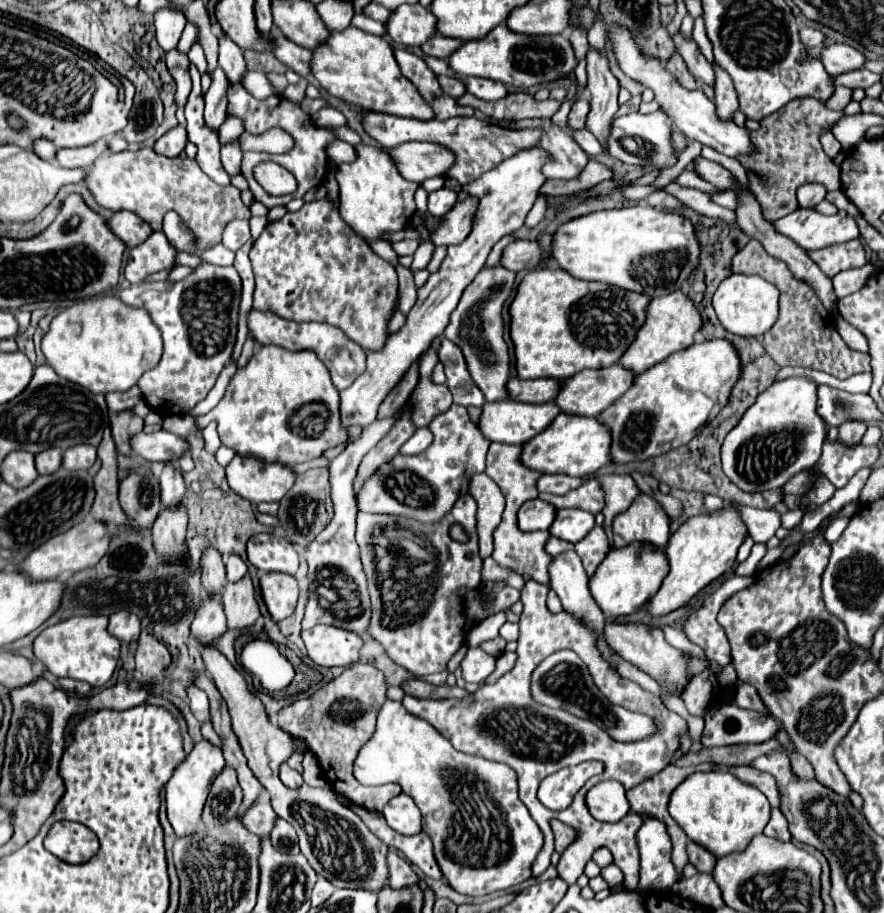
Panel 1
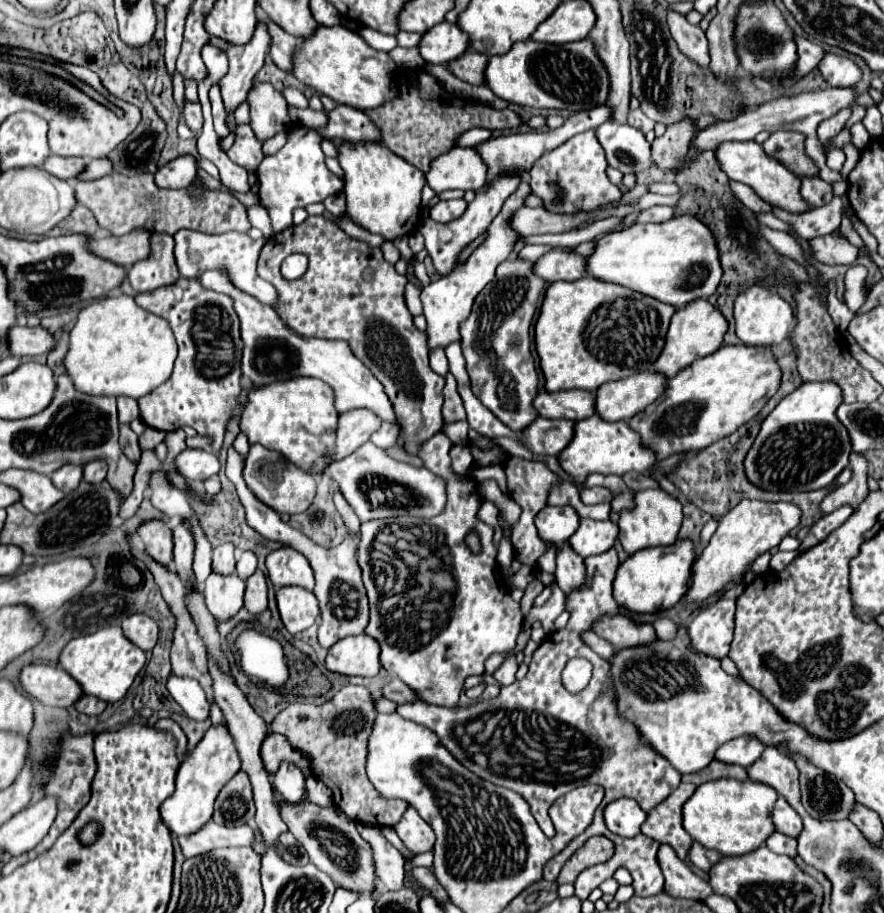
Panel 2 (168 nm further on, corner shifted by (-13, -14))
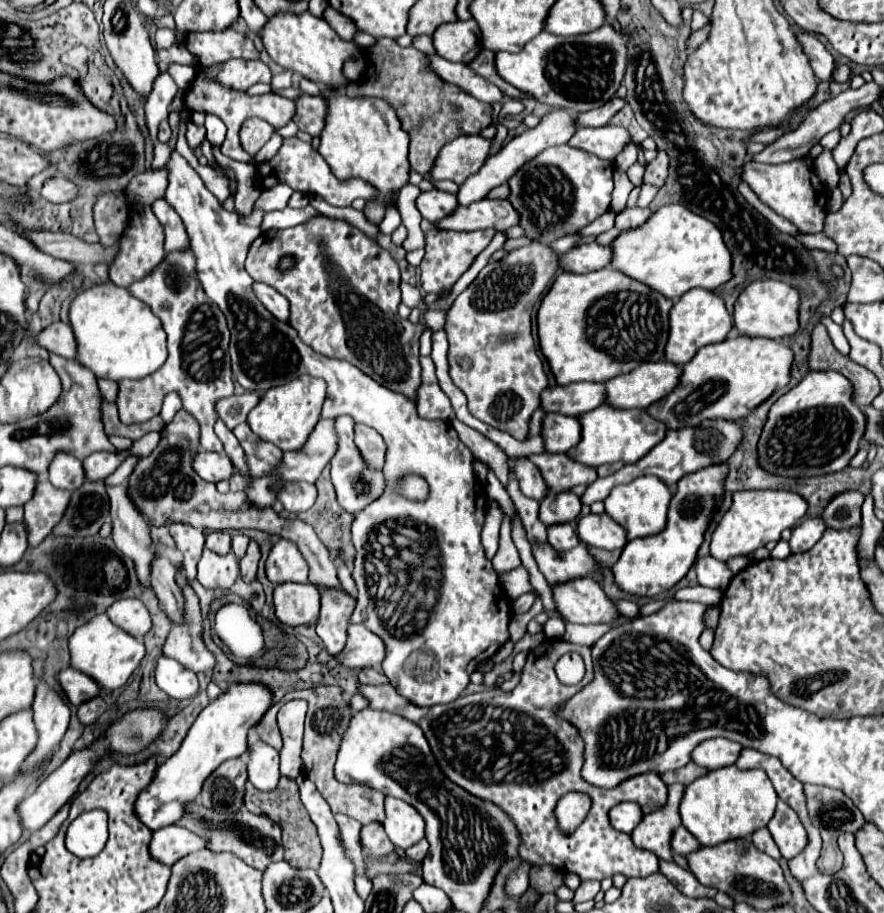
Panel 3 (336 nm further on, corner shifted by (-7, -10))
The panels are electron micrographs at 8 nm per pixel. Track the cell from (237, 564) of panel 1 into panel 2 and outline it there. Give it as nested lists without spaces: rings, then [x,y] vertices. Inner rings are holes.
[[[245,551],[239,555],[239,561],[237,561],[237,575],[241,581],[247,581],[257,569],[257,559],[255,555],[251,555],[251,551]]]

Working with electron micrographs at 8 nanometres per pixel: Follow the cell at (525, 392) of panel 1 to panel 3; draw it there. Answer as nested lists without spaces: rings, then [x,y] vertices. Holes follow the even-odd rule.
[[[579,381],[571,385],[555,385],[543,391],[541,395],[541,407],[543,411],[551,413],[561,413],[561,415],[571,415],[579,417],[601,403],[605,403],[607,391],[605,385],[601,383],[591,383],[591,381]]]

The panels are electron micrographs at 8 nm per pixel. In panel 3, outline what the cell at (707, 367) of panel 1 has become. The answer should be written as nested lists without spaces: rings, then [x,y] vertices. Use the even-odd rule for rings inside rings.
[[[729,337],[715,345],[705,345],[683,367],[683,377],[673,393],[647,407],[647,411],[665,421],[669,429],[695,427],[703,419],[743,419],[757,405],[773,395],[775,389],[783,389],[791,379],[793,351],[789,345],[777,339],[757,337]]]

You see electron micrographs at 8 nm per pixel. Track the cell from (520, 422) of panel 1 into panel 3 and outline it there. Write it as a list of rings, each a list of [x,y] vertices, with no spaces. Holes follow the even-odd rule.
[[[547,413],[543,419],[543,439],[549,453],[567,453],[581,441],[581,423],[577,417]]]

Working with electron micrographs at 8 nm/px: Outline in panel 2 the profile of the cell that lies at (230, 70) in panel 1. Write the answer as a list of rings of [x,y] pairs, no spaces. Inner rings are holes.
[[[257,83],[249,89],[247,103],[251,107],[251,127],[259,141],[285,131],[291,125],[285,97],[271,83]]]

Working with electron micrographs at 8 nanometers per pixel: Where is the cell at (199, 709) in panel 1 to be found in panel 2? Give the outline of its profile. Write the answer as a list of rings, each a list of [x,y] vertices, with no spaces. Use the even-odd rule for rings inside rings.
[[[171,675],[167,689],[171,693],[171,697],[183,707],[183,711],[195,719],[195,721],[205,721],[209,717],[209,709],[211,705],[207,703],[205,691],[201,689],[201,685],[195,679],[189,677],[177,677]]]

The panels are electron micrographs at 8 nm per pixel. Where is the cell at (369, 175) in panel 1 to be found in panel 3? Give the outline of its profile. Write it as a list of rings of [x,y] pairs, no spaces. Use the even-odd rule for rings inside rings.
[[[329,87],[323,89],[321,95],[327,101],[327,117],[325,129],[321,131],[319,153],[339,179],[361,177],[369,183],[375,183],[375,187],[379,189],[379,197],[373,203],[367,203],[363,213],[371,223],[379,225],[385,215],[385,199],[391,201],[393,193],[409,181],[409,135],[403,131],[401,121],[387,99],[349,97],[345,95],[345,91],[331,91]]]

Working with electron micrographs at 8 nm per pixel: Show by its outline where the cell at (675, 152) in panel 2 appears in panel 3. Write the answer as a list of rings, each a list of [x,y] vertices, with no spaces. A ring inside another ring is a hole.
[[[657,153],[655,161],[647,163],[647,169],[645,169],[645,177],[643,177],[643,183],[645,185],[655,185],[655,187],[661,187],[667,179],[667,167],[669,167],[669,157],[665,153]]]

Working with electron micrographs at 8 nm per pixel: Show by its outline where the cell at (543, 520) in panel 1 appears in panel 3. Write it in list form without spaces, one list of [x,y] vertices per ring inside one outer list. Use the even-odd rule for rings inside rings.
[[[563,491],[557,495],[547,495],[541,501],[539,519],[545,525],[553,523],[573,523],[575,517],[581,513],[581,499],[573,491]]]

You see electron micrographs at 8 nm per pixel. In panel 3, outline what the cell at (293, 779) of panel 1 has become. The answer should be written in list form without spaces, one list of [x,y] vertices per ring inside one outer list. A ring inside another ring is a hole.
[[[255,741],[247,749],[249,753],[249,763],[247,763],[247,777],[249,781],[261,789],[261,791],[271,791],[277,787],[279,781],[279,751],[269,747],[263,741]]]

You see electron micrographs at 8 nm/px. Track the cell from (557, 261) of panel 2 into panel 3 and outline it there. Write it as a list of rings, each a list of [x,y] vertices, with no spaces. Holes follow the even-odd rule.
[[[583,243],[561,255],[561,269],[569,273],[589,273],[611,263],[611,247],[597,243]]]

